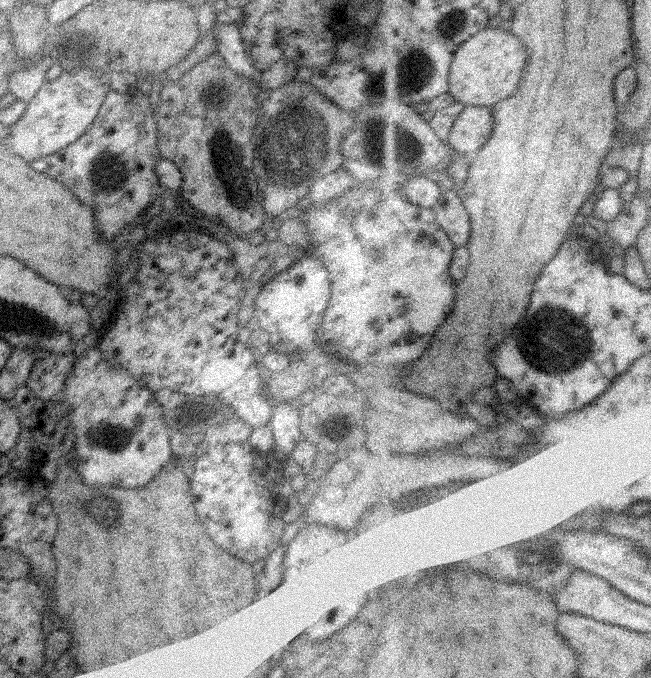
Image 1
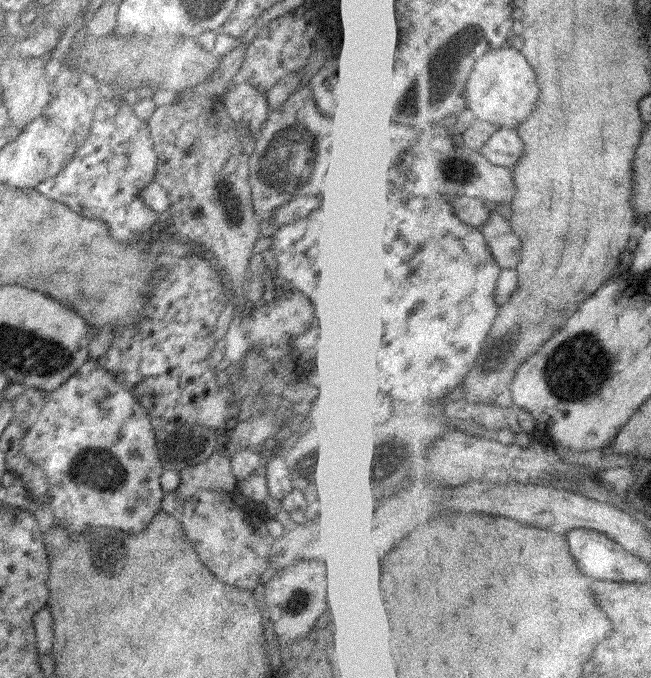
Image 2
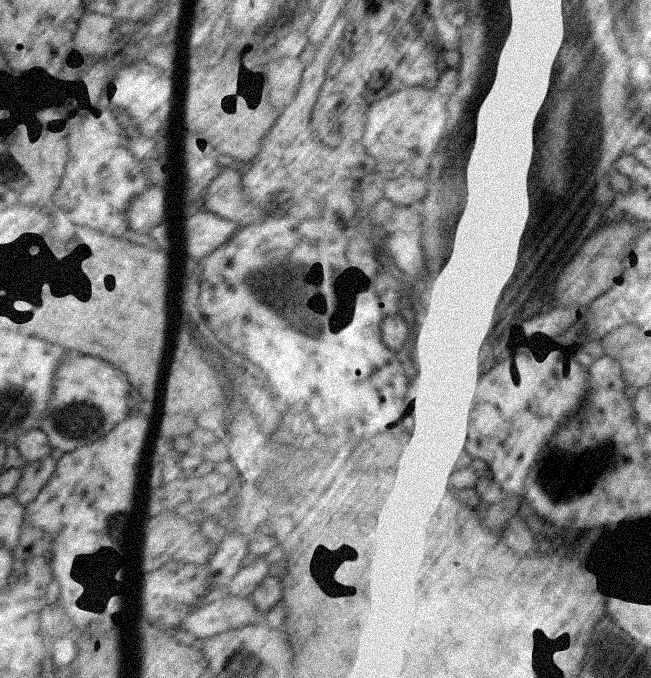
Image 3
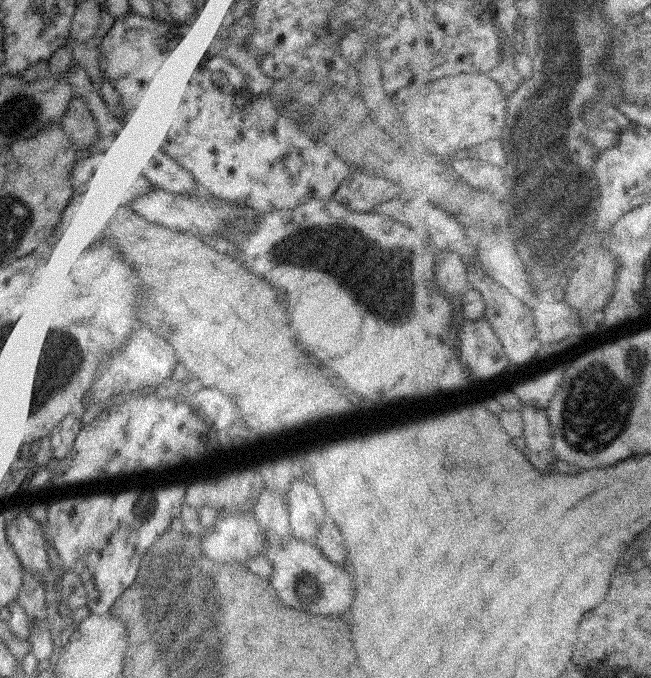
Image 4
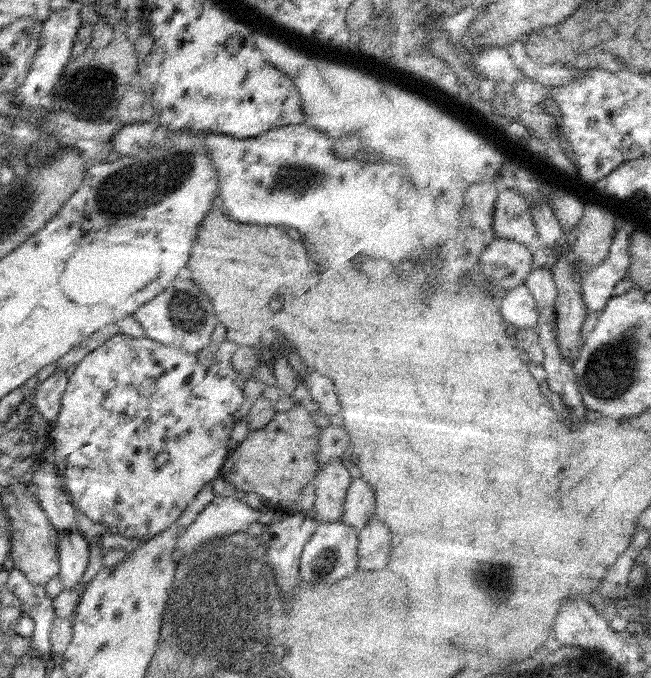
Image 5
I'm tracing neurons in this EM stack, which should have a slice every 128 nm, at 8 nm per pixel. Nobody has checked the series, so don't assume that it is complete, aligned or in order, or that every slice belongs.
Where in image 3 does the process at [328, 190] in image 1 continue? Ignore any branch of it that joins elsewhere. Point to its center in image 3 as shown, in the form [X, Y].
[200, 235]

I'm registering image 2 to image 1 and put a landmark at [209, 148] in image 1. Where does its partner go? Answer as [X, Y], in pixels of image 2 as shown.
[205, 176]

